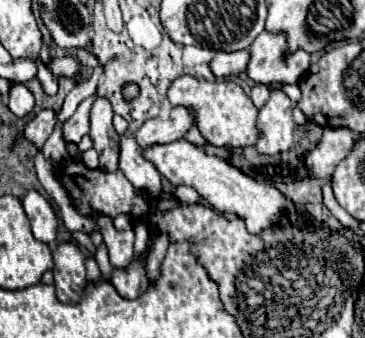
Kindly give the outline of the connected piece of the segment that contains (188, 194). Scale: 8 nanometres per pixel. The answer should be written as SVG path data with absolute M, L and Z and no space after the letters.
M177 186L175 196L183 204L195 204L195 202L199 202L199 194L193 188L189 188L189 186Z

